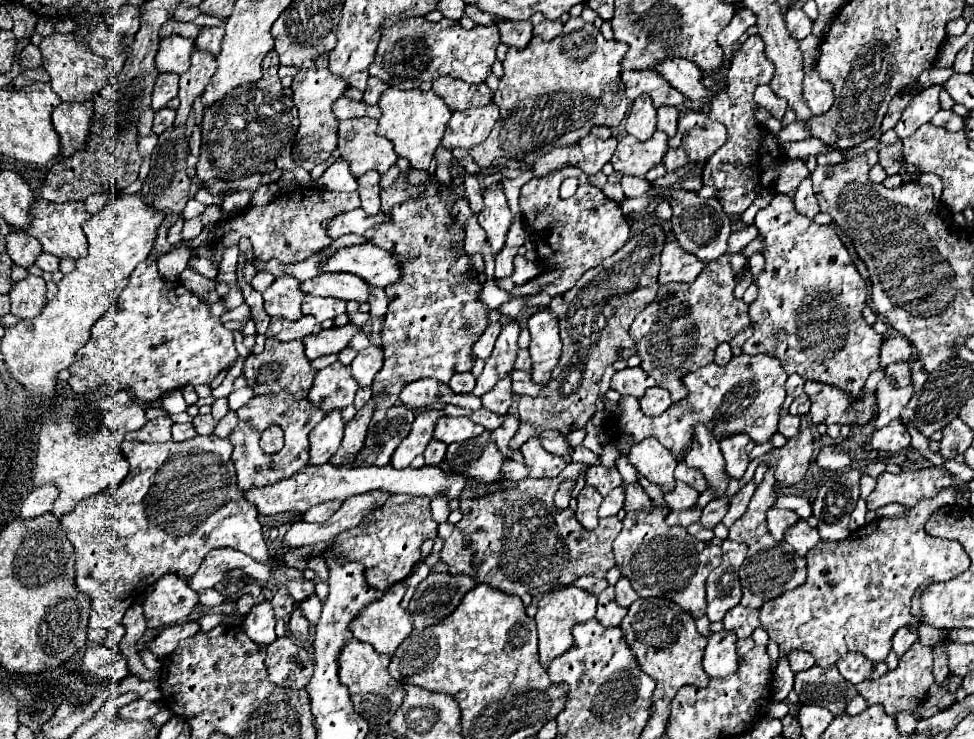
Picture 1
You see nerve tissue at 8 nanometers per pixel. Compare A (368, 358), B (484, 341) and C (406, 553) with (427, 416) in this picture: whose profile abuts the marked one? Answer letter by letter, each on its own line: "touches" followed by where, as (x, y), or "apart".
A: apart
B: apart
C: apart

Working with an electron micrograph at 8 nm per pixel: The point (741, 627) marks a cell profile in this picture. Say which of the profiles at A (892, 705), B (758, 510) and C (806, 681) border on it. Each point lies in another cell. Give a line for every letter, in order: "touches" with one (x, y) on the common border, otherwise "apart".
A: apart
B: touches (748, 606)
C: apart

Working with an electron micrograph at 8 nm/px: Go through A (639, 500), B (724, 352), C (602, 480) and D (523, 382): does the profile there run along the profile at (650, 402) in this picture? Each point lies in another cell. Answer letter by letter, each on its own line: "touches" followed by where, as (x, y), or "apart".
A: apart
B: apart
C: apart
D: apart

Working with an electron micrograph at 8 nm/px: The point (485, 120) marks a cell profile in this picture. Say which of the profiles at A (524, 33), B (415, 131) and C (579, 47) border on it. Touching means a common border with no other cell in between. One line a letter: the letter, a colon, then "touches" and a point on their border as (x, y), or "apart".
A: apart
B: touches (445, 128)
C: touches (488, 134)

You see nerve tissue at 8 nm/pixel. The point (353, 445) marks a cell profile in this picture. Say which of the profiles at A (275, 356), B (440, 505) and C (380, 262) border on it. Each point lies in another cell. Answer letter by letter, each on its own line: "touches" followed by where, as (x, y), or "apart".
A: apart
B: apart
C: apart

